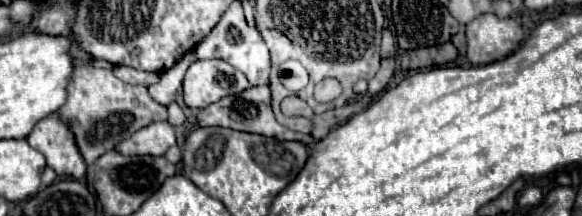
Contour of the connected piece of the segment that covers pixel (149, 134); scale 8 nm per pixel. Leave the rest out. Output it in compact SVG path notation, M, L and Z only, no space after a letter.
M157 121L139 129L115 149L119 149L123 155L165 155L171 145L175 145L173 127L167 121Z

